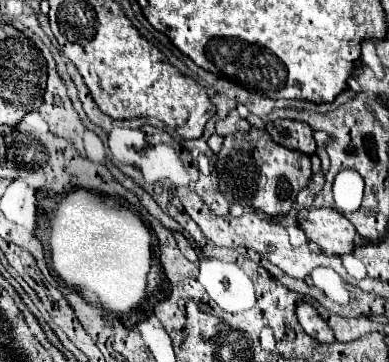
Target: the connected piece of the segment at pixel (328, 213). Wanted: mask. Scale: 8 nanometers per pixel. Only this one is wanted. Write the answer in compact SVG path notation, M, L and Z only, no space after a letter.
M337 209L299 211L299 225L327 255L345 255L355 249L355 227Z

